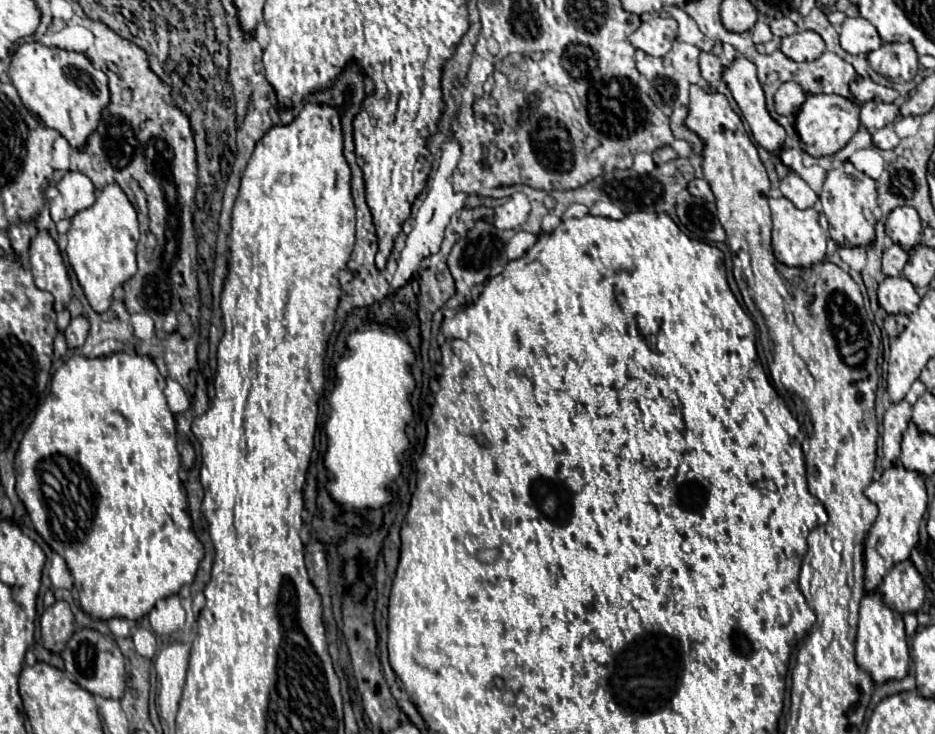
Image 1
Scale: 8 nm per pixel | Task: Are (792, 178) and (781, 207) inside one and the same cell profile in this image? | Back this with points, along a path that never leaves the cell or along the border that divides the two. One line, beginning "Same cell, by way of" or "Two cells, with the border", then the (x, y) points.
Two cells, with the border (779, 194), (792, 201), (798, 209), (818, 207)

